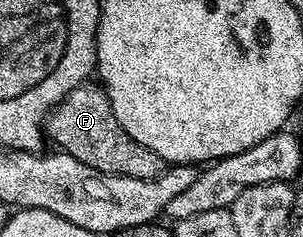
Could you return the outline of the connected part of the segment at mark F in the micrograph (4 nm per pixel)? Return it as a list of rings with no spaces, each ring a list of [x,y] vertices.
[[[85,82],[48,113],[46,121],[46,136],[52,140],[57,149],[70,153],[78,162],[90,166],[99,172],[109,172],[115,176],[126,178],[142,178],[143,180],[159,180],[163,174],[166,162],[150,146],[142,146],[118,122],[114,110],[110,106],[110,98],[103,87],[96,82]]]

